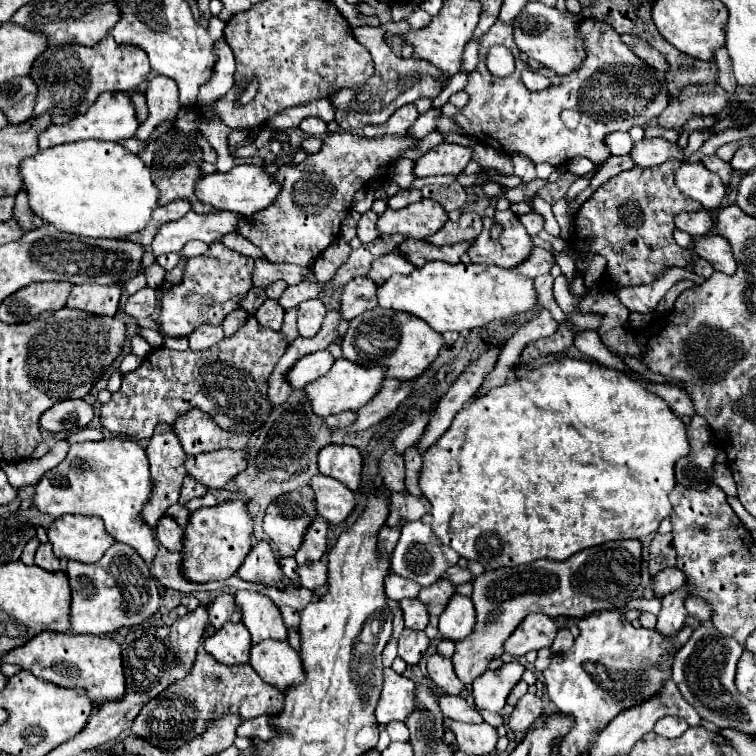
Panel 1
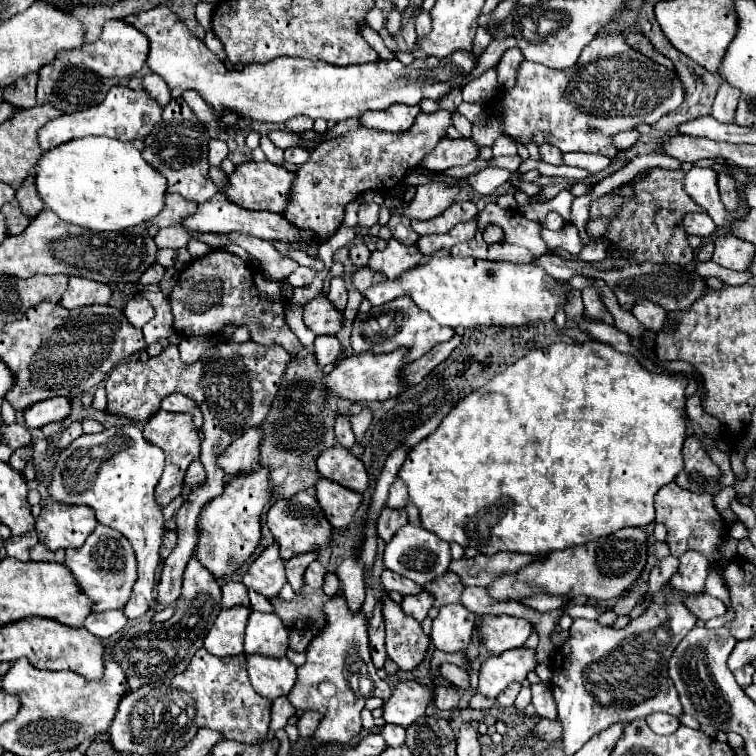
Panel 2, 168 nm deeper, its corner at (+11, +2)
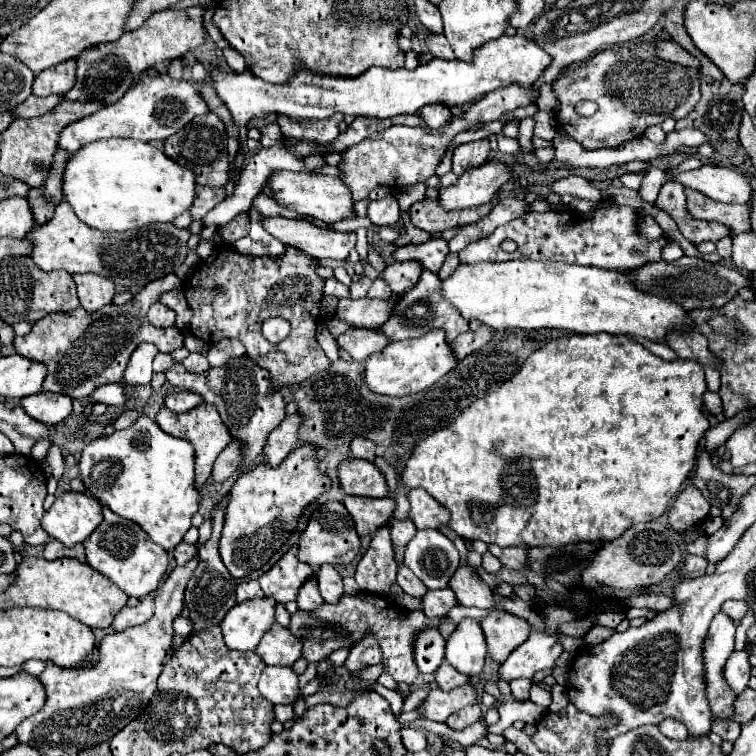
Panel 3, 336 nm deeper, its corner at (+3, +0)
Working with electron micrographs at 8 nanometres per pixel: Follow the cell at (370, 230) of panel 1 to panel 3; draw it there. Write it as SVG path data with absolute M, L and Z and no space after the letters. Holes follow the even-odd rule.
M393 196L369 202L369 220L375 226L395 226L399 220L399 204Z

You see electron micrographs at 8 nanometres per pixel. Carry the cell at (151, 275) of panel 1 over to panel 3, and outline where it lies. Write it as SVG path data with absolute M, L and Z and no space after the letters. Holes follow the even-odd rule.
M167 274L159 280L153 280L153 284L147 284L129 304L109 304L93 314L85 312L81 306L69 312L49 314L37 320L29 334L17 336L13 340L13 348L19 356L37 360L47 366L43 390L67 392L67 396L71 396L73 400L87 398L95 388L103 384L121 382L127 362L141 342L153 342L159 352L171 352L183 346L179 328L153 328L147 320L147 310L159 300L159 294L181 284L181 278L177 278L175 274Z

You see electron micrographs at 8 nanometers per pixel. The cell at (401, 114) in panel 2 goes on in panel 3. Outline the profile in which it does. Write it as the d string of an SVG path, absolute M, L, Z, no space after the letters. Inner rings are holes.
M431 104L429 108L421 108L421 110L417 112L417 116L427 124L427 128L439 130L445 122L449 122L451 112L449 112L449 108L443 106L443 104Z

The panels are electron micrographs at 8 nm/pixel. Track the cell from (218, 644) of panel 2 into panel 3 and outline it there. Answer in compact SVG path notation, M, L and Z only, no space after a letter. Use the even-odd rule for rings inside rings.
M257 598L235 604L221 622L223 638L229 650L251 652L257 648L265 628L275 622L275 600Z

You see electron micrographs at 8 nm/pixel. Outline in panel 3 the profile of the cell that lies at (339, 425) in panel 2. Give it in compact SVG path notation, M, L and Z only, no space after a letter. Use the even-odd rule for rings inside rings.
M355 436L351 442L351 456L363 458L363 460L373 460L375 458L375 444L369 438Z

